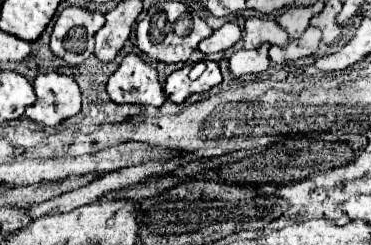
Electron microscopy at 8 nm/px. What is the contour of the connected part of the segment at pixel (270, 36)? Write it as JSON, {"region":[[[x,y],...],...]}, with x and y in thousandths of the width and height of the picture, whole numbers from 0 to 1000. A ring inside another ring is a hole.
{"region":[[[671,69],[660,86],[655,167],[666,200],[687,200],[714,167],[768,192],[779,176],[779,135],[741,86],[741,69]]]}

